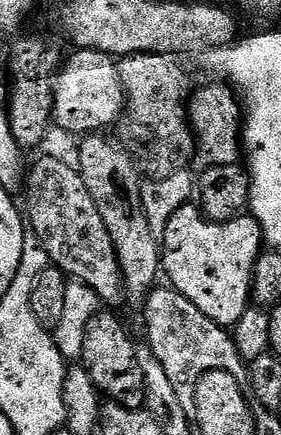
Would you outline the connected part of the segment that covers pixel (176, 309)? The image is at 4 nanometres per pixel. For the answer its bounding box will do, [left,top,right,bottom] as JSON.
[142,287,248,415]

